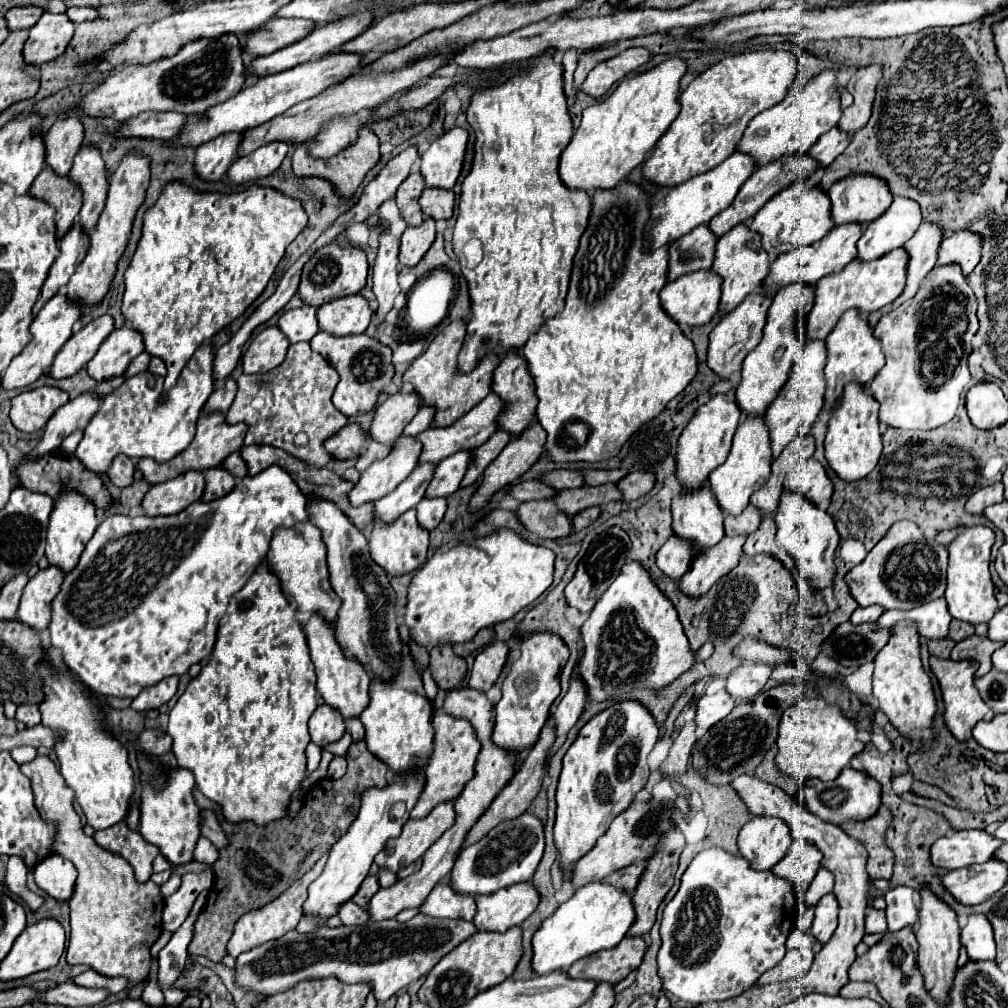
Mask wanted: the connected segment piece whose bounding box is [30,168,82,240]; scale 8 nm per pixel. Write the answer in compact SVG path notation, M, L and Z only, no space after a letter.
M50 168L42 170L30 188L30 196L44 200L56 208L56 238L60 240L72 226L82 208L82 194L70 186L68 176L58 180Z

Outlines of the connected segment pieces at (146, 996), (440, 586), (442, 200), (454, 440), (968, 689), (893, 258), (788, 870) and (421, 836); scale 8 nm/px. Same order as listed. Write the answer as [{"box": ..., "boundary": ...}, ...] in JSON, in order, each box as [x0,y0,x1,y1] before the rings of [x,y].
[{"box":[140,958,164,1006],"boundary":[[[151,958],[151,966],[149,972],[148,986],[144,988],[140,1000],[150,1004],[150,1006],[162,1006],[164,1004],[164,996],[162,996],[162,990],[160,990],[157,984],[157,971],[158,971],[158,959]]]},{"box":[404,532,554,648],"boundary":[[[496,532],[486,538],[476,538],[474,544],[458,544],[454,548],[438,548],[424,566],[420,566],[408,586],[408,602],[404,624],[408,626],[410,638],[424,648],[434,648],[438,644],[468,642],[478,630],[494,626],[512,618],[516,612],[532,604],[544,590],[552,584],[554,572],[554,552],[544,546],[534,546],[522,540],[516,532]]]},{"box":[420,188,454,220],"boundary":[[[426,188],[420,196],[422,212],[434,220],[448,220],[454,212],[454,192],[440,188]]]},{"box":[416,392,498,464],"boundary":[[[490,392],[480,404],[476,404],[468,414],[464,414],[460,420],[456,420],[450,428],[430,428],[420,434],[416,434],[416,440],[422,444],[422,452],[418,458],[418,464],[438,464],[444,458],[456,454],[458,450],[474,450],[480,444],[484,444],[494,434],[494,416],[498,416],[498,398],[494,392]]]},{"box":[930,656,994,740],"boundary":[[[930,656],[930,670],[934,672],[940,690],[942,690],[942,698],[944,698],[944,720],[948,730],[958,738],[958,740],[966,740],[972,736],[972,728],[980,722],[980,720],[992,720],[994,712],[986,706],[986,702],[980,698],[976,686],[974,686],[974,672],[978,670],[978,664],[974,660],[960,660],[956,664],[952,664],[954,660],[942,660],[936,656]]]},{"box":[800,248,906,344],"boundary":[[[898,248],[872,262],[852,260],[852,264],[848,264],[842,272],[838,272],[838,276],[826,276],[826,280],[820,280],[814,288],[816,298],[812,310],[800,316],[802,342],[806,344],[806,340],[824,340],[828,332],[836,326],[840,316],[850,308],[860,310],[860,316],[866,318],[870,312],[876,312],[886,304],[894,302],[906,284],[904,272],[906,272],[906,256],[904,248]]]},{"box":[772,840,822,896],"boundary":[[[794,840],[788,854],[772,868],[772,872],[782,880],[792,882],[796,894],[802,896],[818,872],[820,860],[822,854],[818,852],[818,848],[810,848],[810,844]]]},{"box":[374,802,454,872],"boundary":[[[440,802],[430,810],[428,816],[420,820],[408,820],[402,826],[398,838],[390,838],[382,852],[376,854],[374,862],[380,868],[390,868],[398,872],[410,866],[414,860],[424,856],[424,852],[454,824],[454,802]]]}]

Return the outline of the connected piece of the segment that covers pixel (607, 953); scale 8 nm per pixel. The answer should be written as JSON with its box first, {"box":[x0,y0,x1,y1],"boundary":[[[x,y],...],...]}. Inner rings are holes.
{"box":[568,936,648,984],"boundary":[[[632,936],[622,940],[622,944],[598,952],[598,956],[586,956],[570,966],[568,974],[572,978],[588,978],[594,982],[618,984],[630,970],[634,972],[646,954],[648,942],[642,936]]]}

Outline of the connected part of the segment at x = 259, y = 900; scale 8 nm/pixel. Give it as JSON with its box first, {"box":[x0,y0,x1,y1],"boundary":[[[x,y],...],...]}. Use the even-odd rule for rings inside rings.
{"box":[188,740,388,962],"boundary":[[[364,740],[350,746],[346,760],[348,772],[342,780],[322,780],[314,790],[308,792],[306,802],[294,820],[286,816],[274,824],[268,824],[266,828],[256,828],[256,824],[250,822],[230,824],[222,820],[218,808],[198,790],[194,790],[200,808],[210,808],[216,812],[230,840],[230,846],[220,850],[220,858],[214,864],[216,880],[208,894],[208,902],[196,922],[196,934],[188,946],[190,954],[204,956],[212,962],[222,962],[222,958],[226,956],[226,944],[234,932],[234,924],[238,922],[238,918],[242,918],[250,910],[266,906],[270,900],[276,900],[286,888],[290,888],[292,882],[300,876],[302,862],[308,860],[312,852],[328,852],[338,836],[346,834],[358,814],[362,792],[368,788],[384,788],[388,784],[388,766],[366,748]]]}

